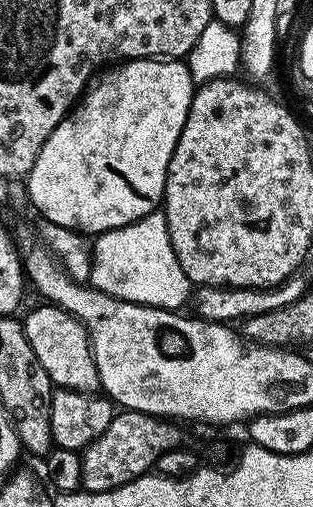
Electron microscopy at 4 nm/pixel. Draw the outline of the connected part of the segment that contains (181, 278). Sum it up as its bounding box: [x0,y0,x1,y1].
[90,211,190,309]

